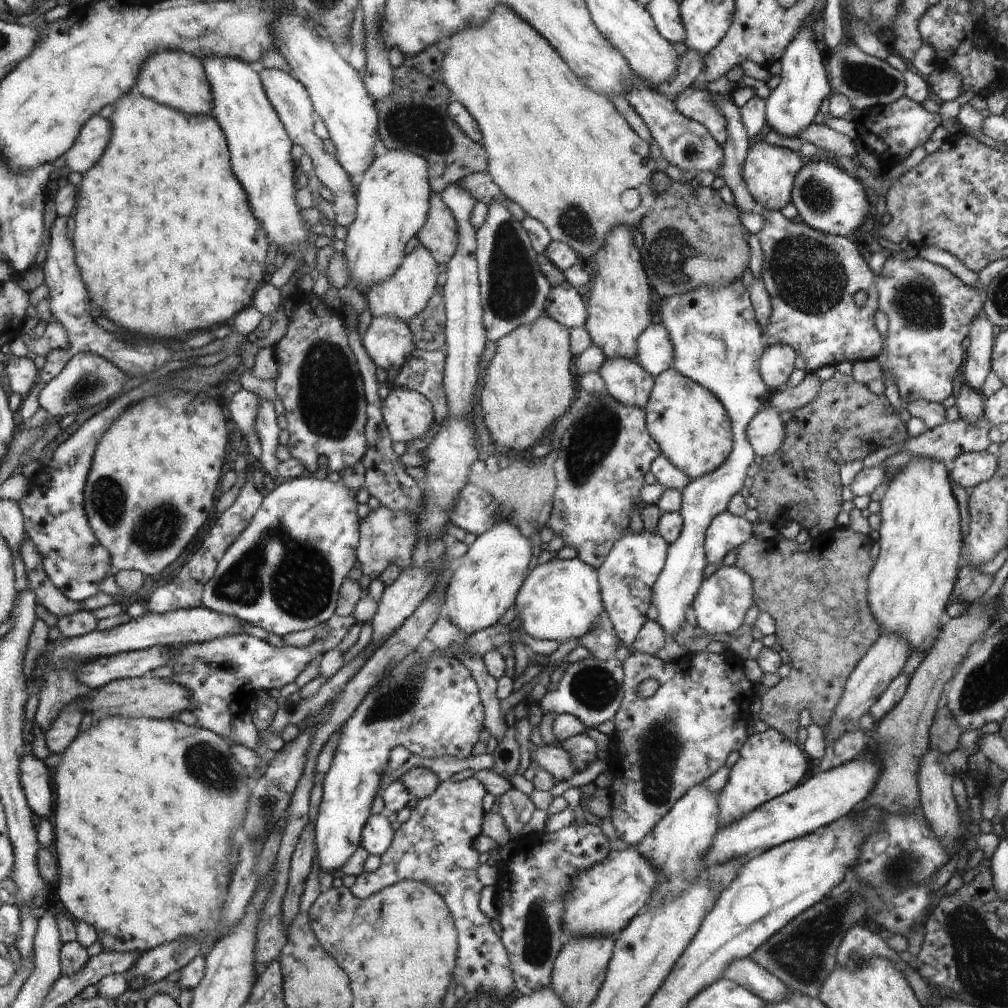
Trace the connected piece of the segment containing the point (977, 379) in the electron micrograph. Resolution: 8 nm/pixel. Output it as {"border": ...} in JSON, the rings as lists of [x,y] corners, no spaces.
{"border":[[[980,312],[980,318],[973,323],[967,359],[964,360],[962,373],[964,382],[979,392],[986,376],[992,370],[991,354],[995,338],[994,328],[988,322],[986,313]]]}

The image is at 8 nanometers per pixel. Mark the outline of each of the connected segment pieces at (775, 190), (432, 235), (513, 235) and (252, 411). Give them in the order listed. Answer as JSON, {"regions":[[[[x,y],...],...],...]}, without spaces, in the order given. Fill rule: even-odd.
{"regions":[[[[765,141],[756,142],[748,148],[748,156],[744,160],[744,182],[748,192],[752,194],[752,198],[761,206],[761,209],[770,210],[770,212],[780,211],[786,204],[792,202],[795,180],[803,168],[800,158],[796,156],[796,151],[790,152],[786,147],[770,145]]],[[[432,195],[427,224],[417,238],[424,248],[434,254],[435,260],[440,264],[446,264],[454,258],[459,242],[458,221],[442,201],[441,195]]],[[[498,200],[487,207],[484,224],[476,230],[476,262],[486,338],[488,342],[496,342],[514,328],[536,324],[536,320],[548,314],[545,300],[550,294],[551,284],[538,268],[537,253],[520,221]]],[[[242,388],[229,401],[230,418],[233,419],[241,439],[243,436],[246,438],[250,432],[255,432],[256,414],[258,414],[260,399],[253,392]]]]}

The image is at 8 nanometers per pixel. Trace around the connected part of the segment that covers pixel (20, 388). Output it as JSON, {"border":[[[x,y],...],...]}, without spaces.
{"border":[[[12,356],[1,366],[8,376],[8,384],[13,392],[18,392],[26,398],[41,378],[41,370],[34,360],[27,357]]]}

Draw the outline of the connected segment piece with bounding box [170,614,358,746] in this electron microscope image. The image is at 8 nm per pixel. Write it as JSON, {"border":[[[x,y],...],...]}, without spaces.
{"border":[[[334,614],[327,622],[324,630],[316,632],[314,642],[308,648],[289,645],[277,648],[248,634],[230,634],[210,642],[182,644],[176,647],[178,652],[170,664],[174,670],[170,680],[183,684],[192,692],[194,706],[190,711],[197,717],[200,727],[230,738],[232,746],[240,746],[231,738],[231,730],[232,736],[236,736],[236,720],[240,720],[245,713],[252,713],[260,692],[281,689],[294,682],[314,658],[341,644],[350,627],[358,621],[353,615],[342,618]]]}

